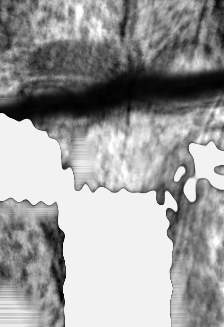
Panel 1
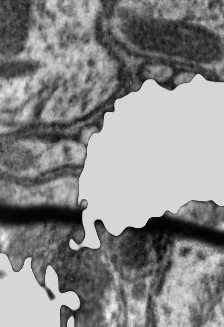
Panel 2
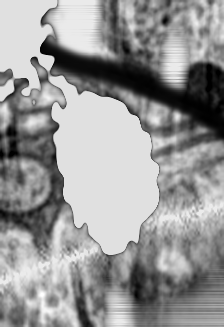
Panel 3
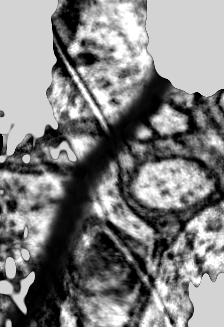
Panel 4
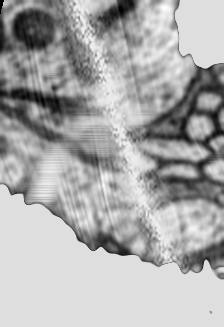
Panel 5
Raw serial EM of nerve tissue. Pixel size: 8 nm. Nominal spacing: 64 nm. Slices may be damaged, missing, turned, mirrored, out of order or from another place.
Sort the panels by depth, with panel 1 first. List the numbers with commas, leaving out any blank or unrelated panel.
1, 2, 4, 5, 3

